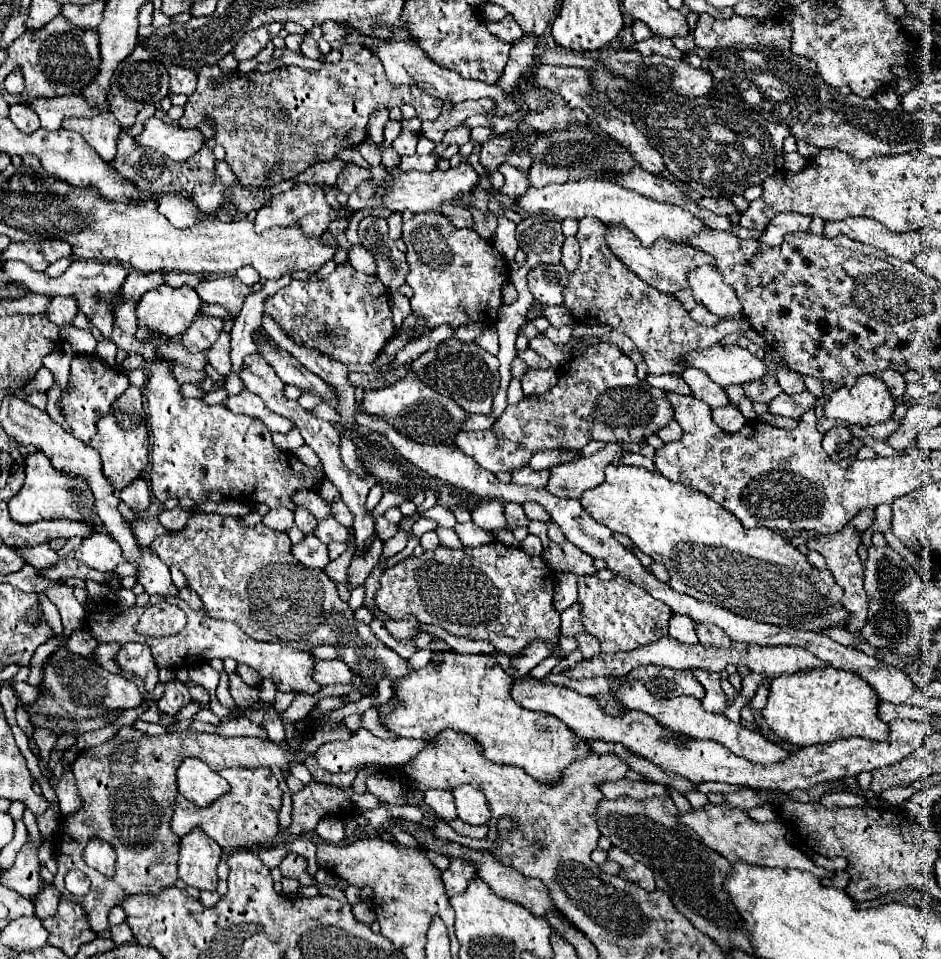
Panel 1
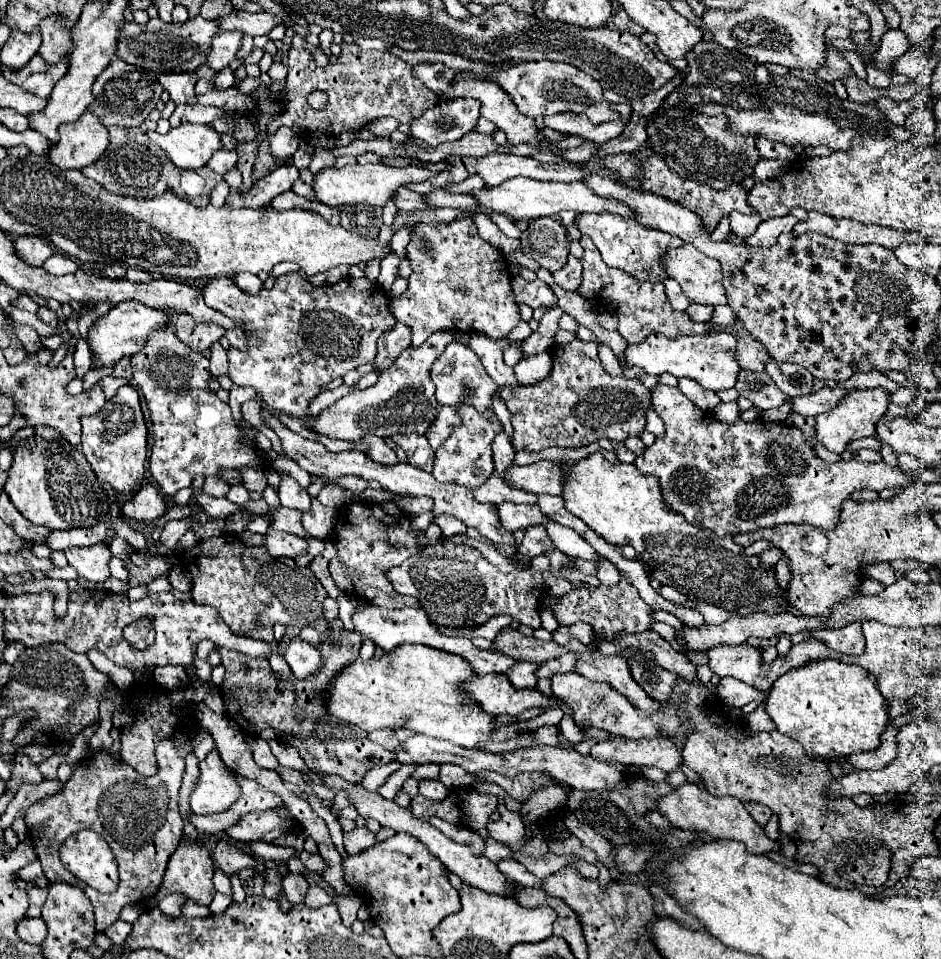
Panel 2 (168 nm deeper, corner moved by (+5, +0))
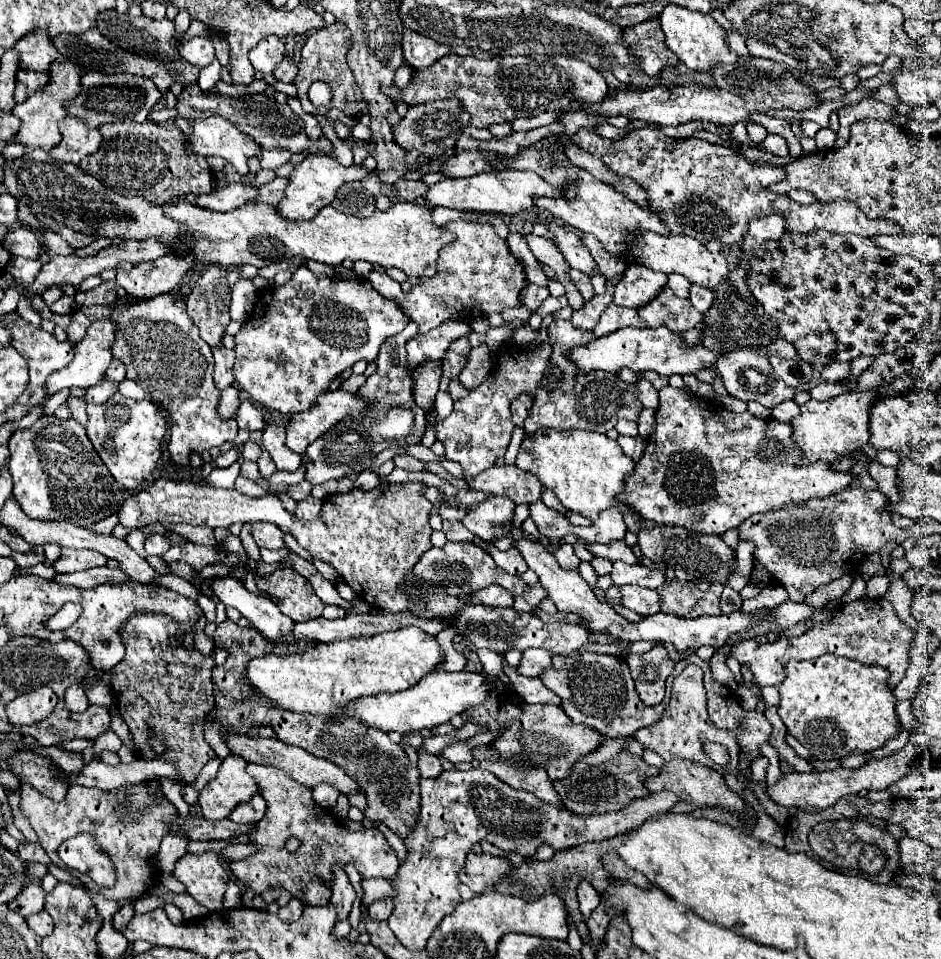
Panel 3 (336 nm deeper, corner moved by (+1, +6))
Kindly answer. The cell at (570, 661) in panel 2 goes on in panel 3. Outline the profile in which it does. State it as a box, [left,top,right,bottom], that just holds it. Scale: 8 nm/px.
[517,648,551,678]

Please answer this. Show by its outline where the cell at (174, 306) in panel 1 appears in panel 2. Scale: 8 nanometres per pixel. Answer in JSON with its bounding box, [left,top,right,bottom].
[89,300,171,366]

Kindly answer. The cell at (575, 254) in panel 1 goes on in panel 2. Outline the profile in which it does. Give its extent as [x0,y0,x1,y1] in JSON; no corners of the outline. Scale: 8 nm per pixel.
[553,256,583,290]

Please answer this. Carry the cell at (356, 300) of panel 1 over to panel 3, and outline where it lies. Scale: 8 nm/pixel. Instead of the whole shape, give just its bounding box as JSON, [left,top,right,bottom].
[233,266,409,414]

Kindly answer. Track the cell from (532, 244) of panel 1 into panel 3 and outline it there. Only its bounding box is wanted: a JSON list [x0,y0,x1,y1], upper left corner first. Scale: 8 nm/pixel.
[545,220,599,276]

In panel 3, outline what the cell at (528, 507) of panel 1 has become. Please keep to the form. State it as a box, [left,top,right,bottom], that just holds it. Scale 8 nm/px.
[587,540,637,564]

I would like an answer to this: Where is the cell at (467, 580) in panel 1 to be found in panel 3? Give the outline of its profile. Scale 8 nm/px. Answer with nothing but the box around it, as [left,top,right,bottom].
[413,542,525,596]

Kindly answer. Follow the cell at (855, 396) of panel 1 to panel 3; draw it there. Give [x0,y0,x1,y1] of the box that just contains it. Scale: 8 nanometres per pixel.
[791,390,875,466]

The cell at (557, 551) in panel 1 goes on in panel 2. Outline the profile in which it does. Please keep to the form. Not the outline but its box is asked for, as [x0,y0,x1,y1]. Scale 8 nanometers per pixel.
[595,558,619,586]

